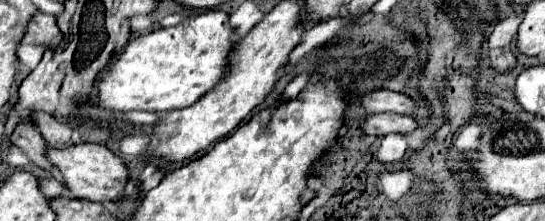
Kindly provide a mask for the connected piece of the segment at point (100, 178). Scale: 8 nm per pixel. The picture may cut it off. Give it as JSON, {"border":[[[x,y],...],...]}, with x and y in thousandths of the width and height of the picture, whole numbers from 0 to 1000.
{"border":[[[141,647],[119,674],[86,674],[90,738],[97,738],[97,774],[112,801],[130,891],[149,891],[163,910],[211,910],[215,882],[229,855],[233,828],[233,756],[229,738],[204,692],[196,665],[178,647]]]}

